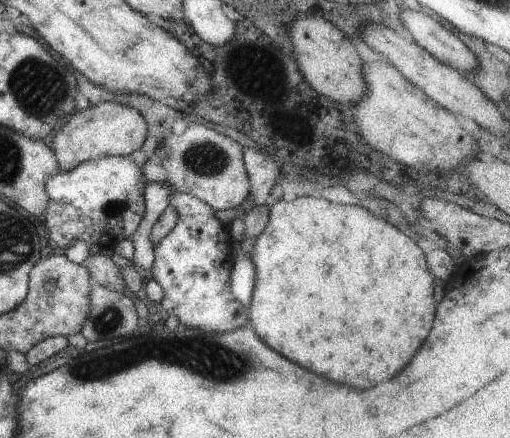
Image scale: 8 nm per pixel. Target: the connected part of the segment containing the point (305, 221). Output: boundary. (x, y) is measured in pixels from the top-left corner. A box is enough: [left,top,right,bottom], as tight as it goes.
[249,196,436,389]

